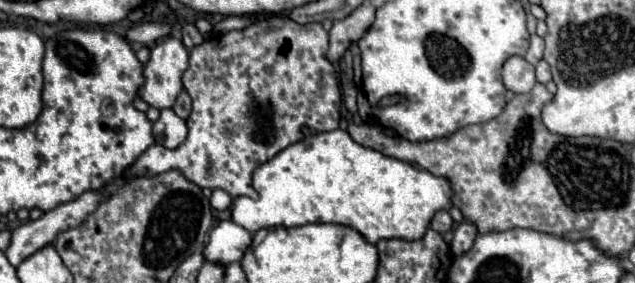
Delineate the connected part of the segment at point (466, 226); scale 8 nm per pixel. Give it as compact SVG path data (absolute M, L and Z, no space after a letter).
M463 219L463 221L459 223L459 227L455 229L455 233L453 233L451 251L453 251L455 255L463 255L463 253L467 253L467 251L471 249L471 245L473 245L475 235L477 235L475 225L471 225L471 221L465 221L465 219Z

